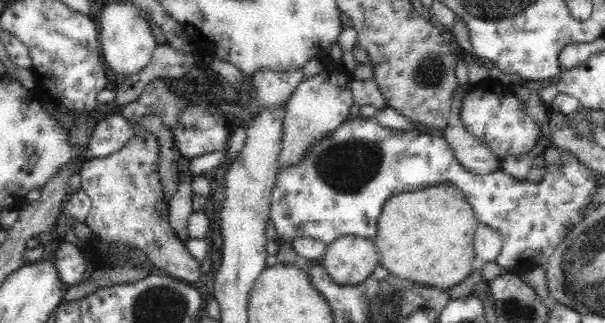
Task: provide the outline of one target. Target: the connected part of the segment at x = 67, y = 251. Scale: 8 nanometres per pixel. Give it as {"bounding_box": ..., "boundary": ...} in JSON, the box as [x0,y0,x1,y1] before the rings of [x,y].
{"bounding_box":[53,239,87,286],"boundary":[[[63,239],[55,253],[56,260],[53,265],[58,279],[69,286],[80,283],[86,273],[87,262],[87,258],[80,248]]]}

